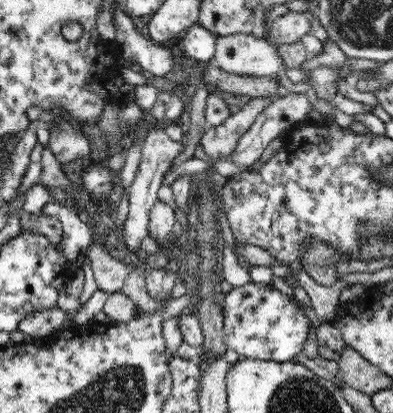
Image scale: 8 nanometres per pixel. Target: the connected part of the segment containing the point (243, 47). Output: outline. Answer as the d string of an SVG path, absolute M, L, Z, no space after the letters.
M251 33L216 35L212 62L225 72L250 76L273 76L285 68L275 46Z

